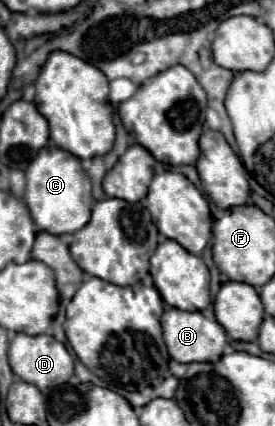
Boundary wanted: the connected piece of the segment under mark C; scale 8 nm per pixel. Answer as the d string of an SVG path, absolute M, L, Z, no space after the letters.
M43 147L35 161L31 161L25 175L27 187L23 201L29 207L39 231L47 231L53 235L75 233L91 219L94 204L92 185L81 167L81 159L67 151L61 151L59 147Z

